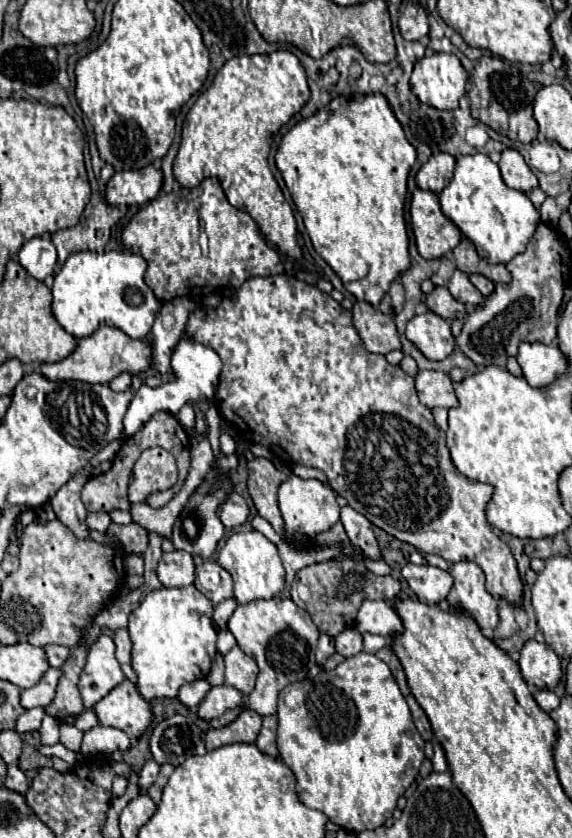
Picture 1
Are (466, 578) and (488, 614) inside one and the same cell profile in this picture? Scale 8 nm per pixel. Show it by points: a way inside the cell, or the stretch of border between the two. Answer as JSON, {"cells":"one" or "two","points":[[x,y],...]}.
{"cells":"one","points":[[476,586],[479,606]]}

